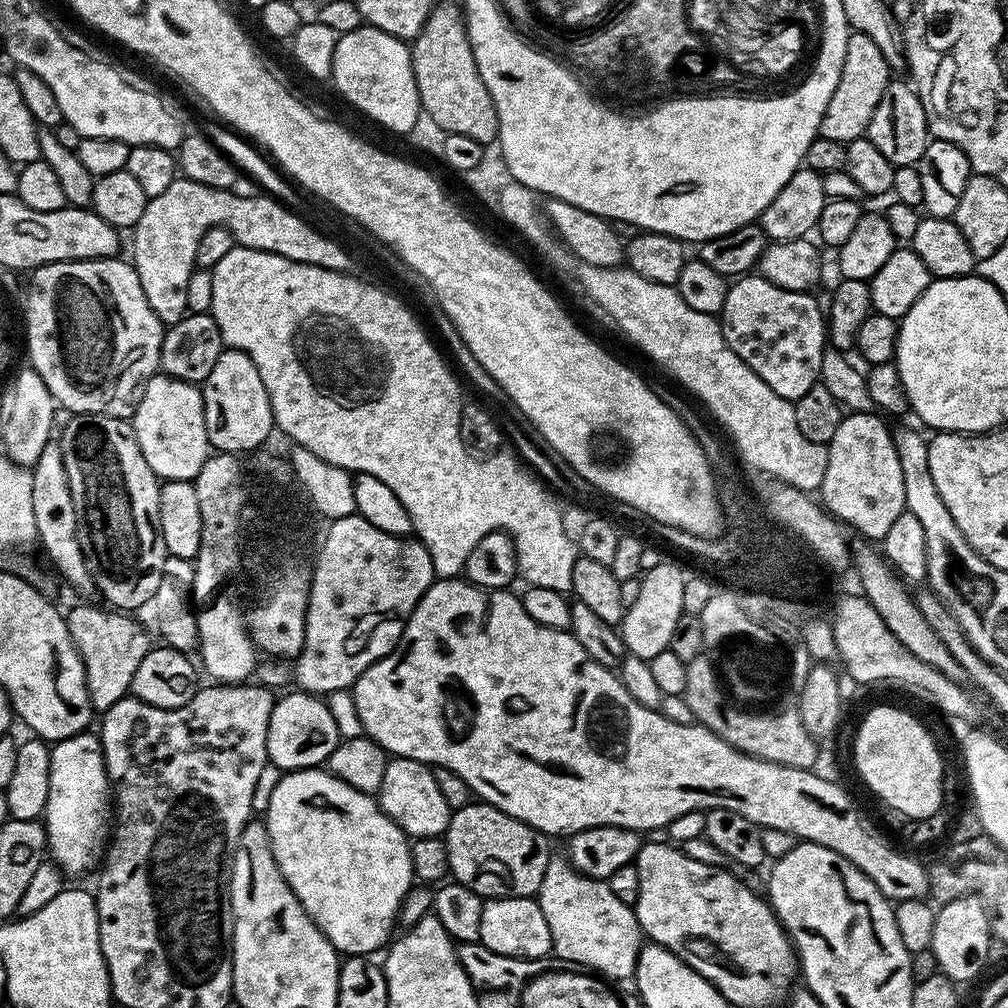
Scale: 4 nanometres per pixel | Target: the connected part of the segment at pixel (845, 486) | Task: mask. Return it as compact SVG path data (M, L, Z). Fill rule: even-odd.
M868 412L845 415L838 430L834 430L834 438L826 445L826 478L822 478L818 496L823 507L837 521L843 522L849 529L857 528L862 535L880 542L886 530L890 530L891 524L905 512L906 490L902 490L902 465L898 463L892 432L879 415Z

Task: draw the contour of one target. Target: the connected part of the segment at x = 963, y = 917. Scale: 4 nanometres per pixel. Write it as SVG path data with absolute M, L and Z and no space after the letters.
M979 896L954 898L949 904L939 905L931 950L937 969L949 980L961 982L974 979L983 970L992 944L994 937L988 921L988 907L981 902Z

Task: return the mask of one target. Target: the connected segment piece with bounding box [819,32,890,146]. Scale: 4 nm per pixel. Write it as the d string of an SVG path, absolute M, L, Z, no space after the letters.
M852 32L846 42L846 62L842 62L838 86L834 86L830 106L826 106L826 114L822 114L819 135L845 146L852 140L861 139L867 133L874 110L878 110L878 102L882 102L882 94L888 88L888 75L890 69L886 58L882 58L882 50L878 50L866 34Z

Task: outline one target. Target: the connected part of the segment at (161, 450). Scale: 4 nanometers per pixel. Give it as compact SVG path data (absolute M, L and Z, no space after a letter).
M153 376L144 387L130 423L136 431L142 458L146 458L150 470L157 478L161 481L195 481L210 455L204 417L204 393L197 385L176 380L173 376Z

